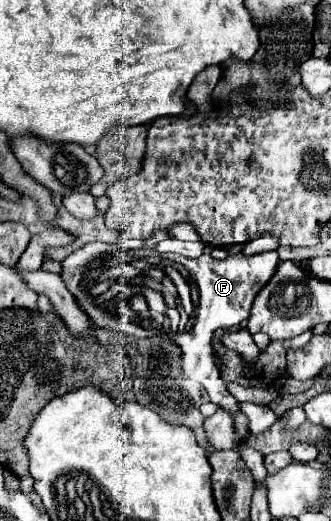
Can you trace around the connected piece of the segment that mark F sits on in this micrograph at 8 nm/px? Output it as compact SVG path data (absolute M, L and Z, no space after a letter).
M259 252L253 256L247 254L229 254L223 260L215 260L213 256L203 256L203 296L199 298L199 306L195 308L195 324L193 330L183 334L183 338L177 338L175 344L181 348L181 370L189 380L195 380L205 386L211 402L215 402L221 408L233 410L237 416L237 430L239 436L247 436L247 418L237 408L237 400L227 390L225 382L219 376L219 366L213 358L213 336L217 330L229 330L231 326L237 326L249 316L251 302L257 296L257 292L267 284L271 274L275 272L275 266L279 264L277 252Z

